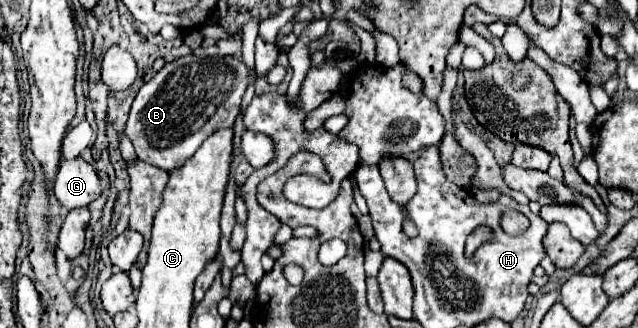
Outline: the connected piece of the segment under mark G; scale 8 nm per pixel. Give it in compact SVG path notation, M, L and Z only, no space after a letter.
M84 159L62 161L60 171L54 181L54 195L66 209L88 207L102 193L100 179L92 165Z

